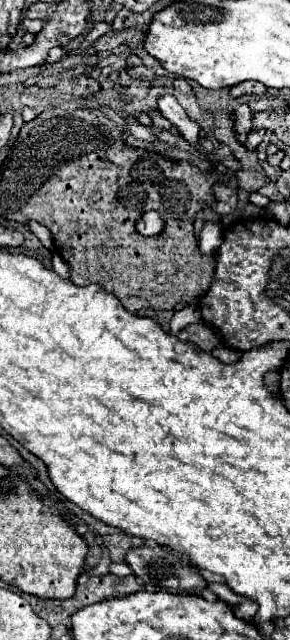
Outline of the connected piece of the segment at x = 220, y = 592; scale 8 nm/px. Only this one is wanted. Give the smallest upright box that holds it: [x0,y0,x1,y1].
[207,583,243,605]

